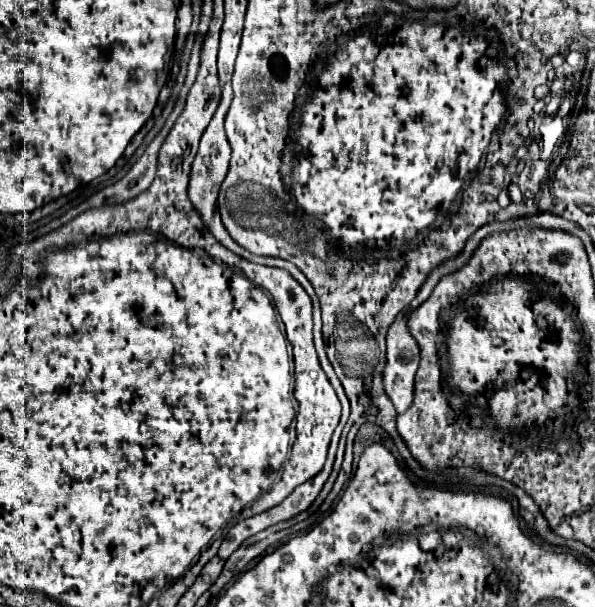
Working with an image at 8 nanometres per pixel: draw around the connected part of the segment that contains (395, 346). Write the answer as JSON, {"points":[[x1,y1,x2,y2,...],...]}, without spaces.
{"points":[[406,313,396,315,386,333,386,365,382,383,386,395,392,399,396,411,404,411,412,405,414,373,420,363,420,351,412,335,406,329]]}

